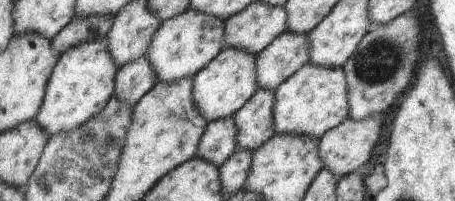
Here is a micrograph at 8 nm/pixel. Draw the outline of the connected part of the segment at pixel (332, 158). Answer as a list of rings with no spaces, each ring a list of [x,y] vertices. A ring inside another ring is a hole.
[[[380,116],[366,119],[348,118],[320,138],[320,157],[324,168],[332,171],[340,180],[345,174],[366,164],[372,156],[372,148],[382,134]]]

